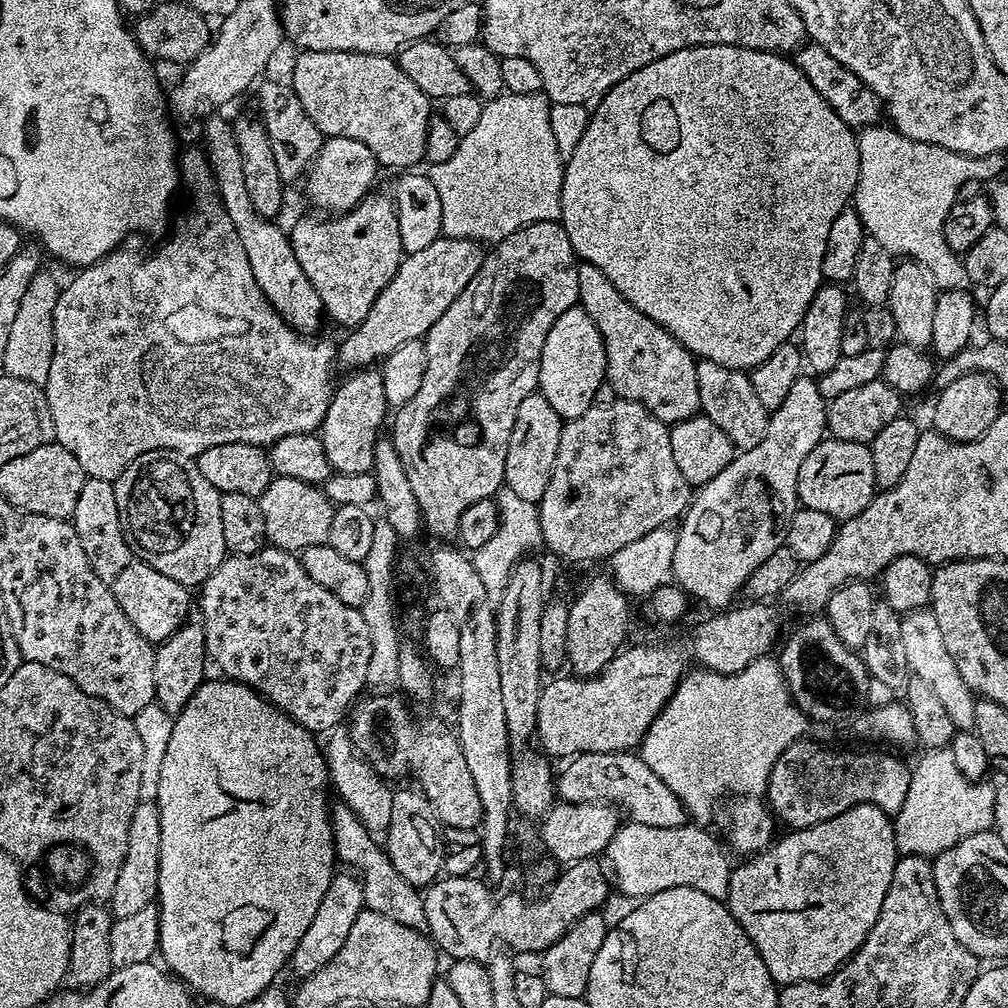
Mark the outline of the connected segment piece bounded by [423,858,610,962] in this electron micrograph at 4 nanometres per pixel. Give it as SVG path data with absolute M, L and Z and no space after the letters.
M593 858L567 865L548 885L541 900L504 896L496 901L495 894L482 881L476 880L475 875L445 875L429 884L423 893L427 935L437 949L452 960L487 962L494 955L492 947L496 940L509 944L513 953L543 954L574 926L574 922L578 922L578 918L605 907L603 904L608 900L610 876L600 862Z

